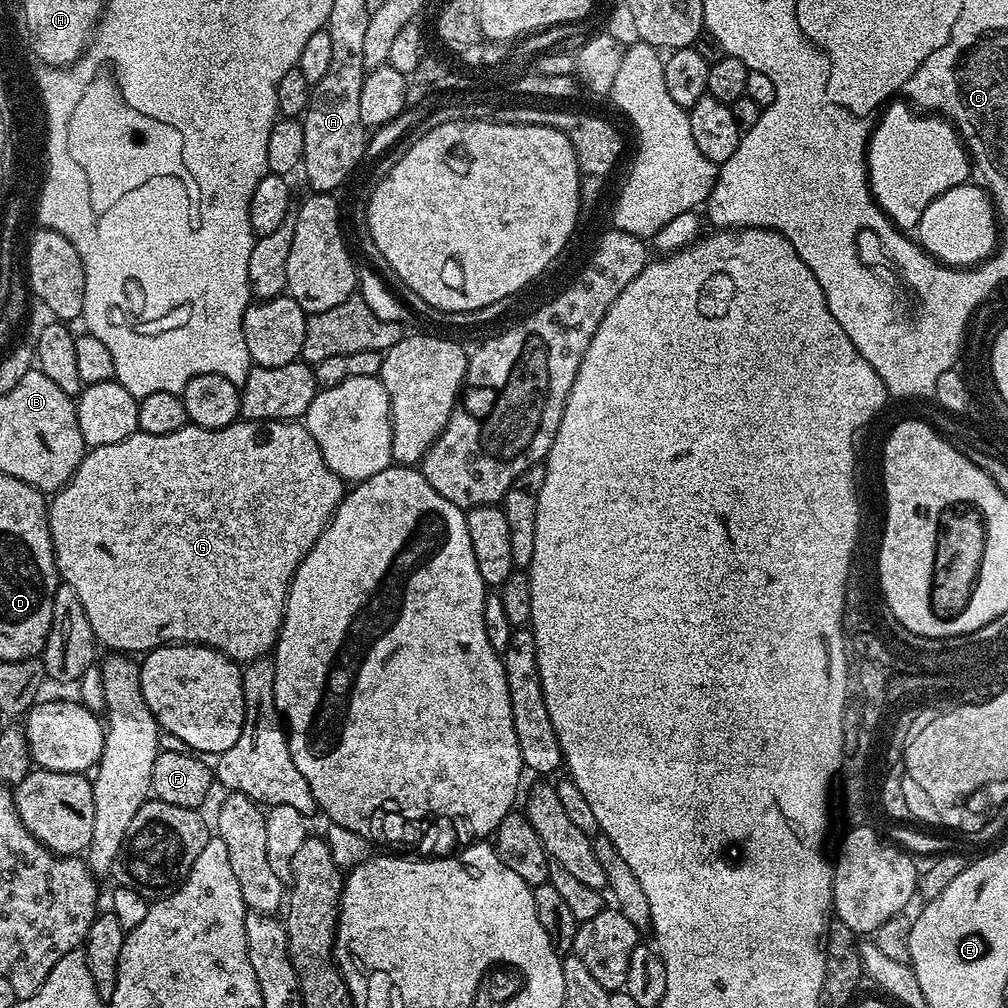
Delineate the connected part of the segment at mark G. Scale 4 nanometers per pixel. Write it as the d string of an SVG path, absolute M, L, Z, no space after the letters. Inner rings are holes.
M240 418L225 428L189 426L174 430L174 434L161 436L138 430L122 442L85 451L71 480L51 497L48 504L48 529L52 535L59 579L74 586L74 594L78 594L82 601L82 610L86 610L86 618L90 618L90 626L103 647L105 644L108 650L116 654L147 654L153 648L163 648L166 644L203 644L205 648L214 648L231 660L251 662L267 657L275 649L292 575L332 521L336 507L345 495L345 481L328 469L320 448L303 423Z

